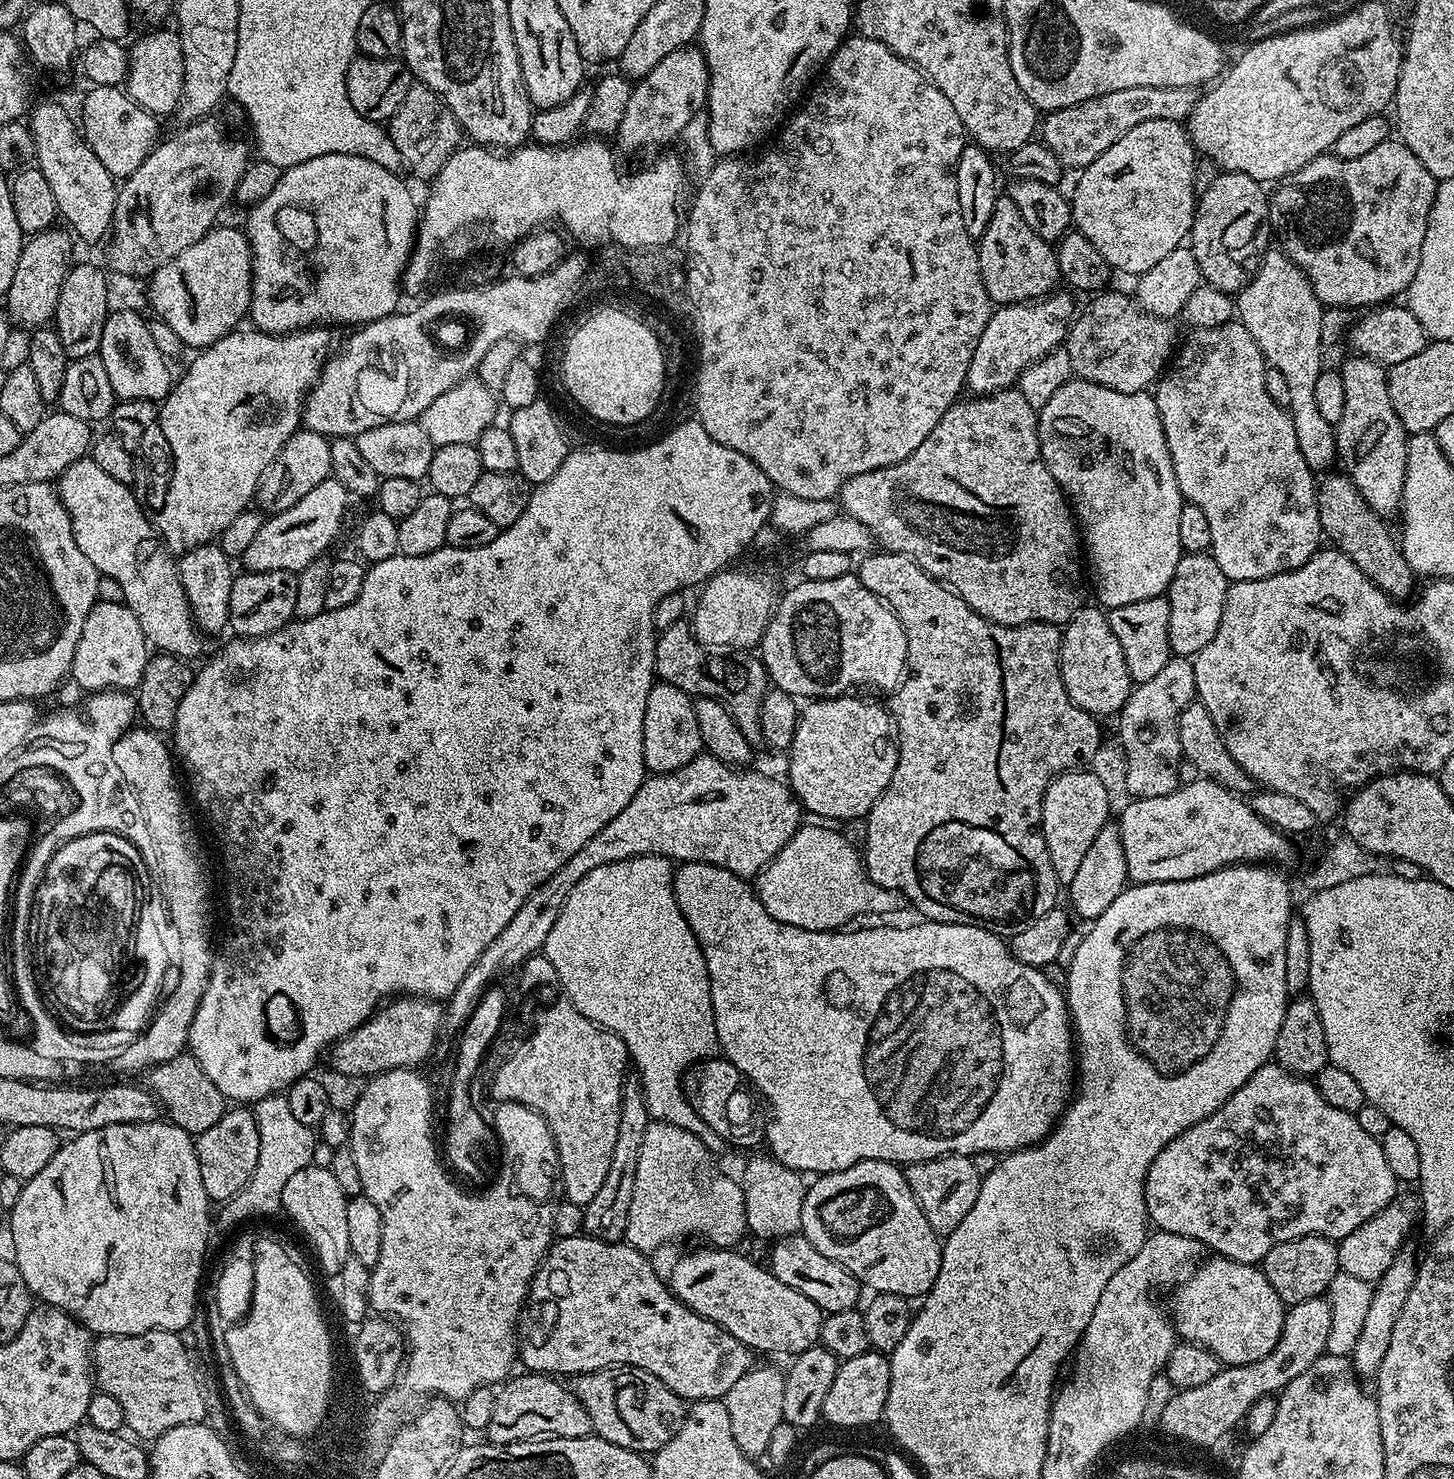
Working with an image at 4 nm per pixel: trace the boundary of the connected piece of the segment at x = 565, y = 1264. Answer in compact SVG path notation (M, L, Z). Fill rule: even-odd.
M583 1234L559 1237L549 1248L547 1256L545 1256L544 1261L540 1263L540 1268L536 1271L536 1275L532 1277L532 1284L528 1287L528 1298L518 1325L519 1363L521 1365L524 1363L528 1367L525 1369L529 1373L543 1374L556 1378L565 1378L564 1376L575 1378L584 1375L586 1372L613 1366L641 1368L650 1374L654 1374L662 1382L666 1382L666 1386L670 1390L674 1390L674 1394L678 1394L686 1402L718 1400L724 1397L730 1390L730 1386L734 1386L734 1382L738 1382L738 1378L742 1378L742 1374L746 1374L754 1366L752 1349L742 1342L738 1342L738 1338L734 1338L724 1328L720 1328L714 1322L710 1322L705 1316L700 1316L697 1312L691 1312L681 1300L677 1300L672 1295L671 1287L665 1281L664 1284L660 1281L659 1274L652 1269L652 1264L648 1260L651 1259L645 1253L632 1248L627 1242L611 1244Z

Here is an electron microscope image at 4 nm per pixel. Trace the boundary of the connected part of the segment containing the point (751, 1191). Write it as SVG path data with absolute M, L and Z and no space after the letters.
M766 1154L754 1156L744 1168L742 1187L748 1229L752 1234L777 1240L800 1232L802 1202L805 1201L807 1192L806 1182L801 1173L778 1163L775 1157Z

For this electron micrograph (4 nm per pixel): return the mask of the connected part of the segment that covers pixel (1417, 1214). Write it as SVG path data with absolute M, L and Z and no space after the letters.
M1397 1194L1392 1199L1391 1204L1387 1204L1374 1218L1362 1222L1354 1234L1346 1234L1346 1238L1338 1241L1336 1249L1338 1250L1338 1262L1340 1270L1350 1274L1353 1278L1375 1282L1390 1270L1390 1262L1399 1254L1400 1249L1405 1247L1408 1235L1412 1232L1412 1227L1418 1224L1421 1219L1422 1209L1420 1201L1415 1195L1404 1196Z

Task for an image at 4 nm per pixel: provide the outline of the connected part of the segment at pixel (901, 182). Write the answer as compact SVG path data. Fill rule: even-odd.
M859 34L849 35L845 39L844 43L840 45L840 49L824 65L819 73L819 80L820 85L816 89L814 89L815 87L811 89L811 92L813 91L812 97L810 97L810 92L807 99L803 101L803 104L805 103L804 112L798 113L793 120L791 117L779 129L778 135L775 137L775 140L777 139L776 145L773 148L765 147L763 149L765 152L757 160L747 160L749 157L744 154L717 159L710 171L699 181L700 189L697 190L696 197L692 200L692 209L689 212L687 209L686 212L686 232L688 228L686 275L688 291L694 297L694 314L696 310L694 332L704 347L704 357L698 361L703 367L700 391L696 393L694 403L694 409L697 412L695 415L698 417L700 425L704 427L706 434L710 434L710 438L714 438L714 442L722 442L722 446L730 446L730 450L738 450L738 454L746 454L746 458L750 458L750 462L754 462L754 466L758 466L758 470L762 470L762 474L766 474L766 478L770 478L773 489L786 494L794 494L798 498L831 500L850 478L854 478L858 474L866 474L870 470L894 466L898 462L910 458L910 454L914 454L914 450L918 450L918 446L922 446L926 434L930 434L930 430L934 430L934 426L938 426L942 414L946 414L946 410L950 410L950 406L956 403L958 397L965 391L974 346L978 346L978 338L982 338L982 330L986 330L986 322L993 314L994 305L992 299L986 294L986 286L982 282L980 253L973 237L969 236L965 224L962 223L962 206L958 206L955 166L964 149L966 133L954 106L950 106L950 98L946 98L946 94L942 94L942 90L938 90L938 86L930 83L909 60L903 60L882 42Z

